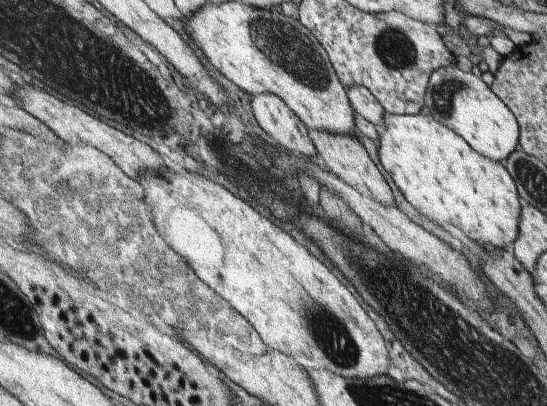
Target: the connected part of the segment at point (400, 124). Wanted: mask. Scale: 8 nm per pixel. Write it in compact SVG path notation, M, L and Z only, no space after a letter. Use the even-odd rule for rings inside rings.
M386 113L383 133L379 134L379 159L385 171L415 210L435 223L449 223L480 245L503 250L519 237L522 202L513 177L503 163L491 161L471 149L466 139L447 129L431 115L393 115Z

